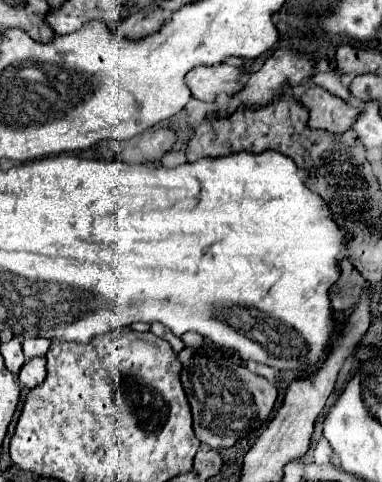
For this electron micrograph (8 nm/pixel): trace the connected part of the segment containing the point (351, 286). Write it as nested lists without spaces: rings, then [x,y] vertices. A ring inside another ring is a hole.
[[[340,258],[340,278],[336,284],[332,284],[330,298],[332,298],[332,310],[350,310],[362,296],[362,288],[366,286],[360,272],[348,262],[348,258]]]

